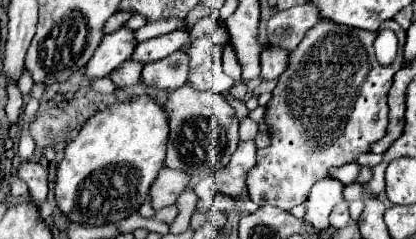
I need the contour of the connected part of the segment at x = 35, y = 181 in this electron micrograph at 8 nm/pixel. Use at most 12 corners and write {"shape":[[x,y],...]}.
{"shape":[[35,161],[17,167],[37,209],[47,197],[47,169]]}

